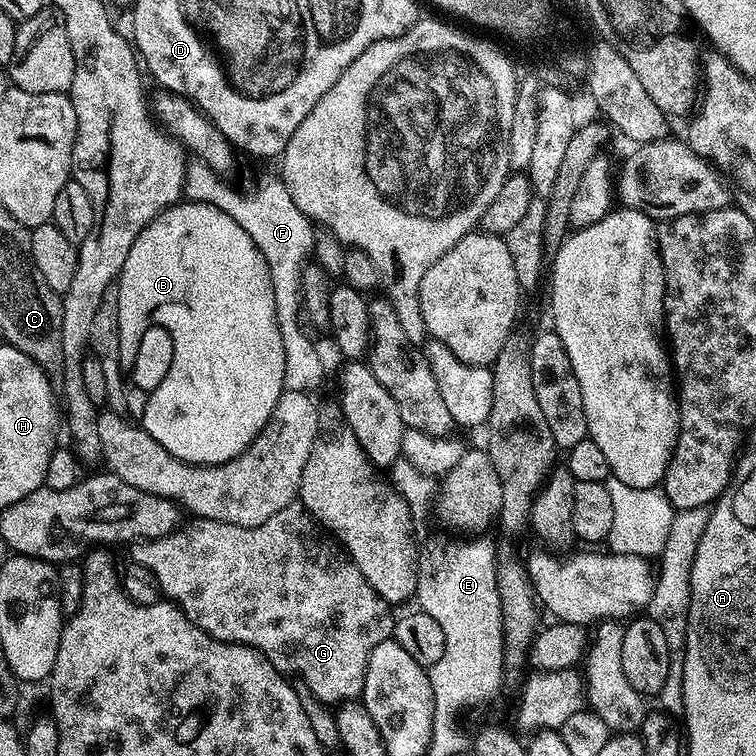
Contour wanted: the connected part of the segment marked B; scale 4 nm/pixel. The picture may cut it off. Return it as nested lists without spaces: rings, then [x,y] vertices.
[[[177,202],[164,212],[158,213],[153,220],[134,238],[134,246],[130,246],[130,254],[126,257],[126,266],[122,266],[118,283],[118,326],[121,330],[135,330],[147,326],[151,320],[160,320],[165,326],[172,327],[172,336],[178,345],[178,358],[174,359],[172,372],[166,376],[158,388],[147,393],[144,404],[144,420],[142,426],[158,442],[158,446],[166,446],[174,458],[185,460],[191,464],[225,464],[238,454],[242,454],[254,442],[254,438],[266,426],[274,406],[280,395],[284,393],[284,371],[286,370],[286,354],[282,350],[282,334],[278,330],[276,321],[276,307],[274,306],[274,286],[270,286],[270,270],[266,266],[266,258],[254,246],[250,234],[230,218],[218,206],[210,206],[202,202]]]

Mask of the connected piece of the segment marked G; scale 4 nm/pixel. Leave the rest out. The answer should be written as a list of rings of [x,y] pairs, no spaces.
[[[294,502],[290,506],[278,510],[278,514],[274,514],[274,518],[262,522],[262,526],[254,526],[253,528],[234,526],[217,520],[197,519],[192,523],[196,524],[181,523],[176,531],[160,536],[156,540],[137,539],[131,545],[131,548],[133,547],[132,556],[130,556],[131,563],[146,566],[146,570],[153,572],[161,593],[171,603],[183,608],[184,613],[190,618],[190,622],[194,622],[206,634],[210,634],[215,640],[224,640],[228,644],[245,644],[258,649],[282,673],[293,674],[292,672],[297,672],[295,675],[304,680],[306,686],[310,686],[310,690],[314,690],[314,694],[322,703],[336,706],[343,701],[363,697],[366,670],[374,646],[393,639],[393,609],[375,592],[374,587],[370,586],[370,582],[363,577],[362,572],[344,548],[313,519],[311,513],[300,503]]]

